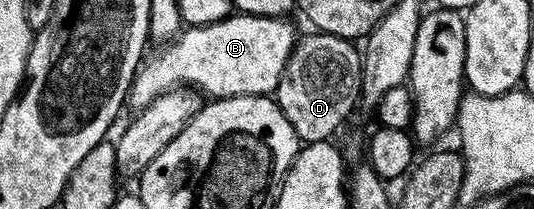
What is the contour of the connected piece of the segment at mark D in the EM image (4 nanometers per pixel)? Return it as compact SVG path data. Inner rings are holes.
M310 31L307 37L299 36L294 42L294 50L286 60L284 71L278 80L276 100L282 114L292 123L299 142L330 141L333 133L350 117L350 112L360 101L362 92L362 59L359 50L354 50L355 42L331 33Z

